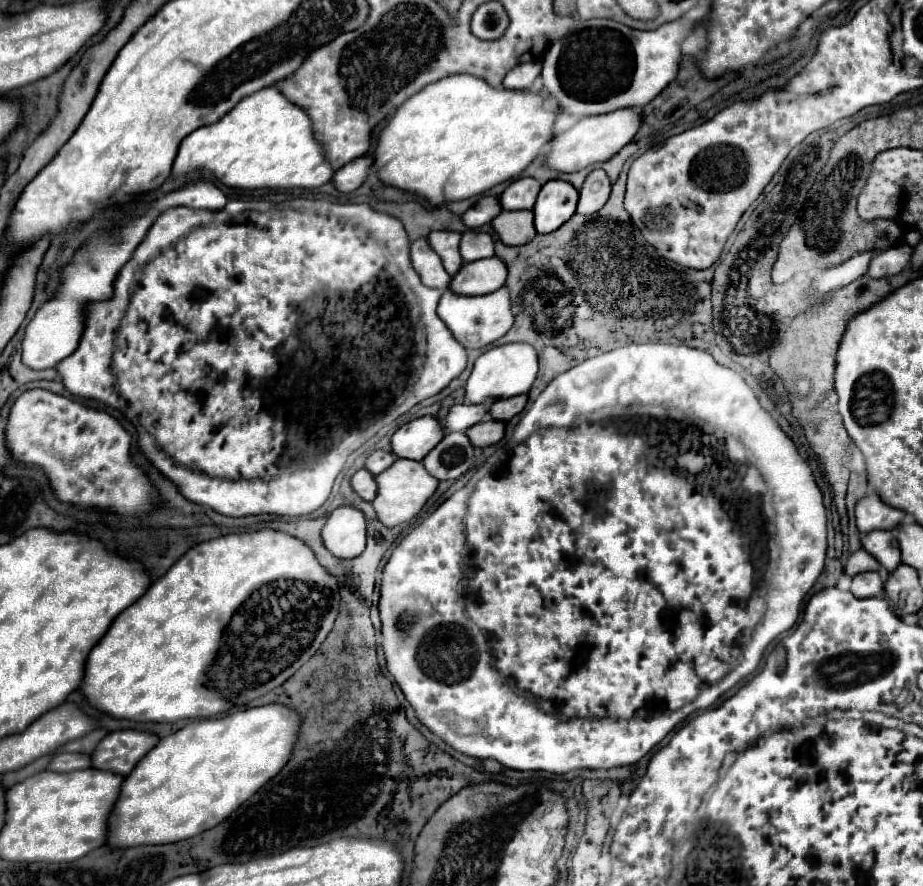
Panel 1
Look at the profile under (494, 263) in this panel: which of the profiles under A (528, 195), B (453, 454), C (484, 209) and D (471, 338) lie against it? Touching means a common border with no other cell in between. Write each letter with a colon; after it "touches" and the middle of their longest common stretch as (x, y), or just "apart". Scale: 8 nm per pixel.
A: apart
B: apart
C: apart
D: touches (474, 294)

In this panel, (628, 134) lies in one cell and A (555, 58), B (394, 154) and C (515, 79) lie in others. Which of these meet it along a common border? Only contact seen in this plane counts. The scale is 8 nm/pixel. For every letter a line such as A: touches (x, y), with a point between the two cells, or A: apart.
A: touches (610, 111)
B: touches (549, 141)
C: apart

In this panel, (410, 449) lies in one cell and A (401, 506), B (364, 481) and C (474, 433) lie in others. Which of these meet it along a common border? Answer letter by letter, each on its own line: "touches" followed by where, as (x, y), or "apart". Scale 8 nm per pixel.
A: touches (408, 458)
B: apart
C: apart

